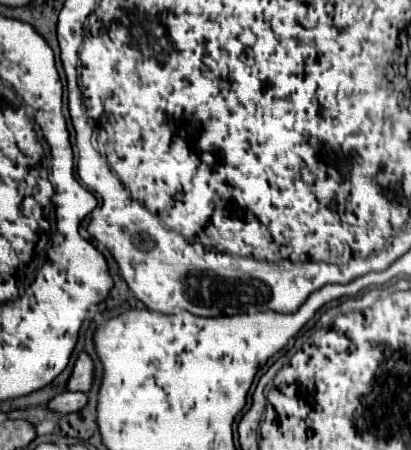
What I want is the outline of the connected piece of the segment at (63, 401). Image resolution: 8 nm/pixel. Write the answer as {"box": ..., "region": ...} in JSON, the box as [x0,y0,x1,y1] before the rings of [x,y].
{"box":[48,391,88,415],"region":[[[66,391],[66,393],[56,395],[48,403],[48,407],[58,411],[58,413],[62,413],[62,415],[66,415],[66,413],[74,413],[74,411],[84,409],[86,403],[88,403],[88,395],[86,393],[70,393],[70,391]]]}

